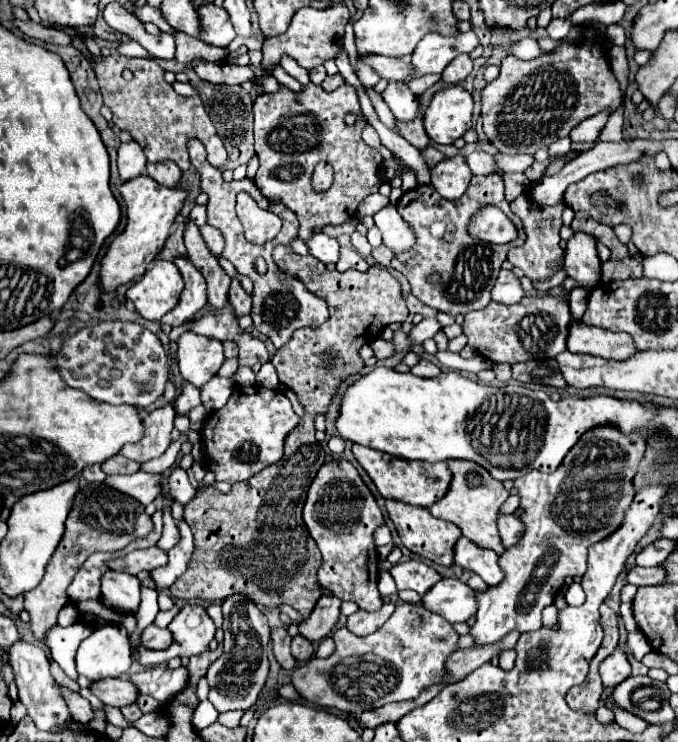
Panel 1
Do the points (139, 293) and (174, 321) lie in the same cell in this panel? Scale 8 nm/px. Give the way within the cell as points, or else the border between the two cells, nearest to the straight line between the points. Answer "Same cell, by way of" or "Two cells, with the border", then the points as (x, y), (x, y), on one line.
Two cells, with the border (160, 321), (166, 314), (169, 314), (176, 308), (184, 289), (184, 279), (179, 269), (177, 269), (175, 262)

